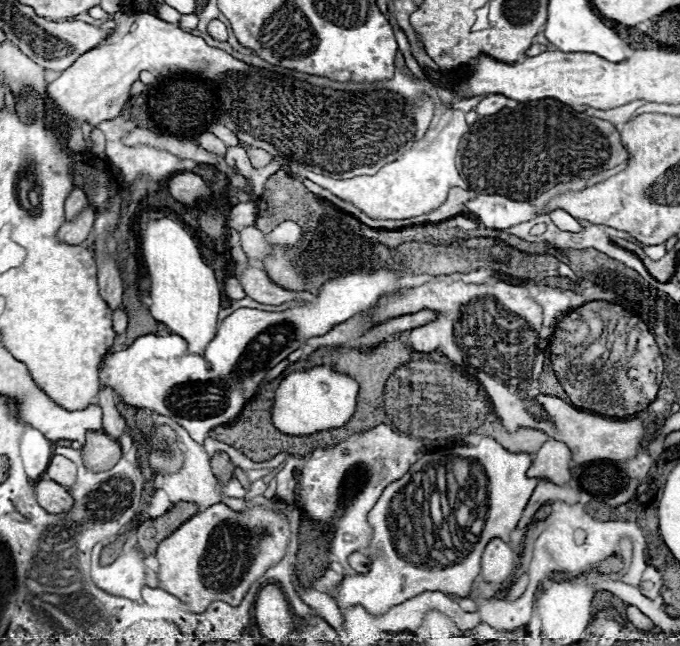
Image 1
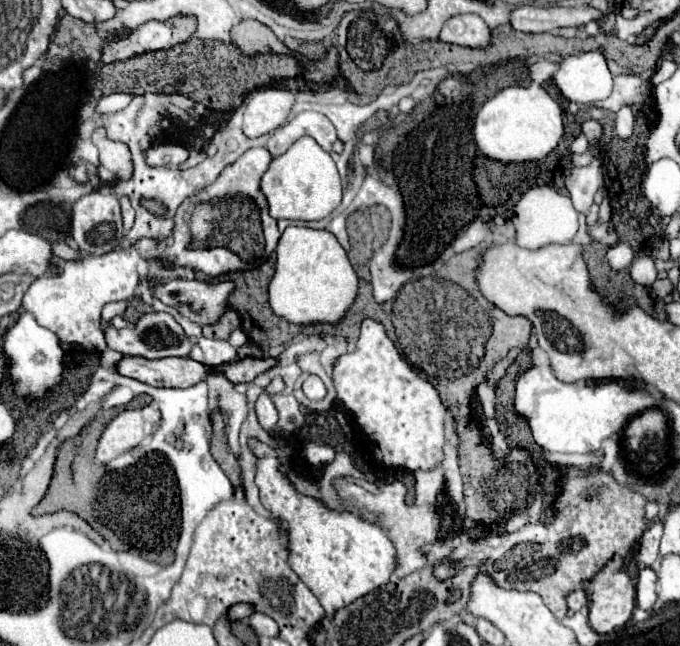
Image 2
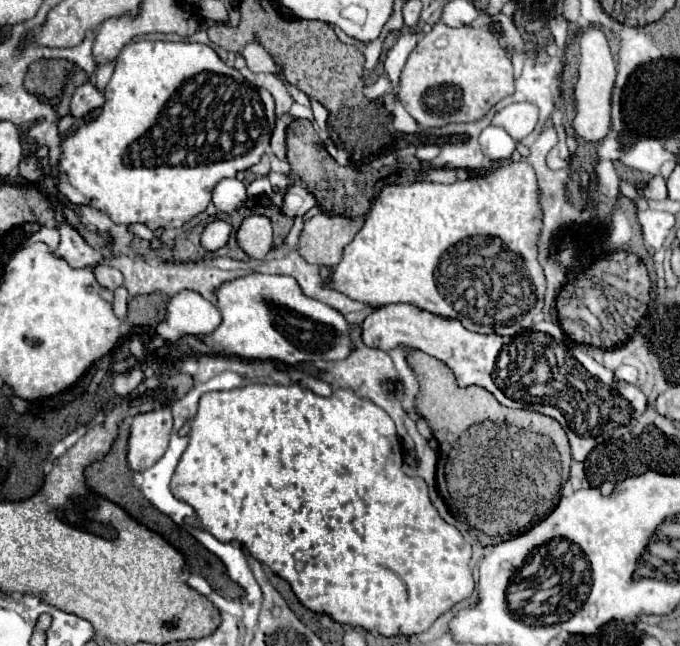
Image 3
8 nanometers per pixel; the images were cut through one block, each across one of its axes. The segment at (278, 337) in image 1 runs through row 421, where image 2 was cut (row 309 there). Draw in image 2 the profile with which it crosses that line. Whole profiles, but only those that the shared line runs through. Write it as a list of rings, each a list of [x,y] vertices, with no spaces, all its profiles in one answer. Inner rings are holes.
[[[172,278],[164,284],[156,284],[152,296],[158,298],[166,306],[174,306],[180,316],[188,318],[198,326],[218,324],[226,306],[226,294],[234,290],[234,282],[230,280],[182,280]]]

